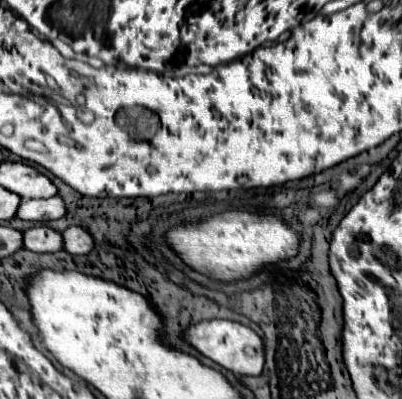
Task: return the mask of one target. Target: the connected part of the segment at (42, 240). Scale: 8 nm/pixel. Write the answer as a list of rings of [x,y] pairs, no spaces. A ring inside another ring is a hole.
[[[37,225],[23,233],[23,243],[37,253],[55,253],[63,249],[63,235],[47,225]]]

